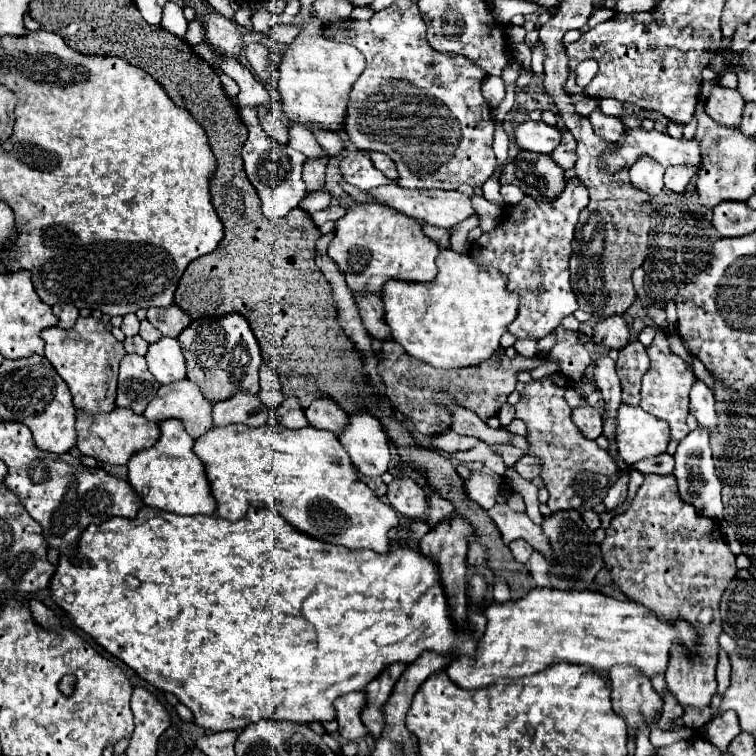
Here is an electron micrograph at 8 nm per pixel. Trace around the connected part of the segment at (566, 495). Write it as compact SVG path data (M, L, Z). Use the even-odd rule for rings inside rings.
M550 378L544 380L532 380L530 384L524 386L520 402L514 406L516 408L516 418L524 420L528 426L528 454L542 460L542 474L540 478L544 480L546 490L550 492L548 498L548 508L552 512L556 510L570 510L570 508L580 508L582 506L582 496L576 494L574 480L576 474L580 472L592 472L592 474L604 474L610 480L616 480L622 470L616 462L614 456L610 456L608 450L600 448L596 440L588 440L582 436L582 432L574 426L570 420L570 406L554 406L550 410L548 406L548 396L554 394L564 394L562 388L558 388Z

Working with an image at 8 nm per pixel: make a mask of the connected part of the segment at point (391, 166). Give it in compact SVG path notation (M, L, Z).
M370 152L370 160L374 162L374 166L390 180L396 180L398 178L398 172L396 172L396 164L392 158L388 158L386 154L382 152Z

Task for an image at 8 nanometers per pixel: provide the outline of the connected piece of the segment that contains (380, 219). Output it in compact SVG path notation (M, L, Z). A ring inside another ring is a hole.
M352 204L346 214L336 222L334 238L328 246L328 256L338 264L338 268L344 272L346 282L352 292L382 292L382 286L390 278L398 280L418 280L418 282L430 282L436 276L436 256L438 246L434 240L430 240L420 220L414 220L402 212L396 212L394 208L382 206L382 204Z

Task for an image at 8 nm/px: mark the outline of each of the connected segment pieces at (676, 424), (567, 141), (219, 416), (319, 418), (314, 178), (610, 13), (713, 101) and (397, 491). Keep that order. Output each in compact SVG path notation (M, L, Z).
M656 328L656 336L654 336L654 342L650 344L650 348L648 348L648 356L650 356L650 368L642 376L640 408L646 410L648 414L668 422L670 440L682 440L690 432L690 428L686 424L688 392L690 392L690 386L694 384L696 376L694 376L692 368L686 364L686 360L682 360L678 354L672 352L668 334L664 330L660 330L660 328Z
M564 128L564 132L562 132L562 142L560 142L560 146L554 150L552 158L554 158L554 162L556 162L562 170L574 168L576 158L578 158L578 154L576 154L576 140L574 140L574 136L568 132L568 128Z
M240 392L228 400L214 404L214 424L228 426L228 424L246 424L246 426L264 426L270 424L272 410L262 402L260 394Z
M316 396L314 402L308 406L306 410L306 418L312 426L322 428L322 430L330 430L334 434L340 434L340 430L344 430L348 418L346 412L338 406L338 402L330 396Z
M320 156L320 158L308 158L304 162L304 182L308 186L308 190L316 190L320 186L324 186L324 172L326 172L326 164L328 158Z
M596 8L594 10L594 14L590 14L590 20L588 20L588 26L590 28L594 28L594 26L598 26L600 22L606 22L606 20L610 20L610 18L614 18L614 10L608 10L608 8Z
M720 78L706 98L706 114L724 126L738 126L742 118L744 98L736 88L726 88L720 84Z
M410 476L392 480L388 484L386 496L388 496L390 506L408 518L420 518L420 516L424 516L424 512L428 508L424 488Z

